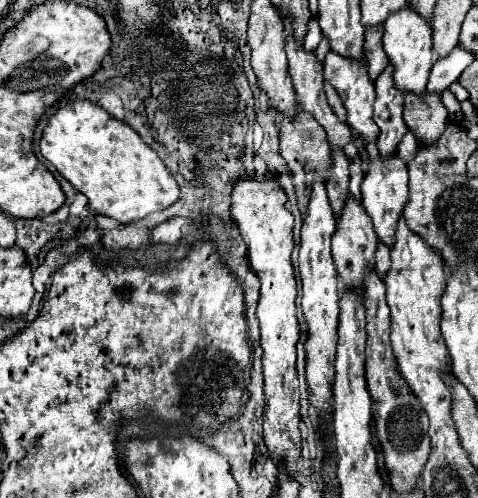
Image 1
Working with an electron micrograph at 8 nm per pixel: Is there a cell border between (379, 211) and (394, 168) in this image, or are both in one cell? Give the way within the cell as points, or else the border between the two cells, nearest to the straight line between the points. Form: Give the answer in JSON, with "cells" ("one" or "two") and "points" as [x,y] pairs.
{"cells":"one","points":[[372,199],[375,171]]}

